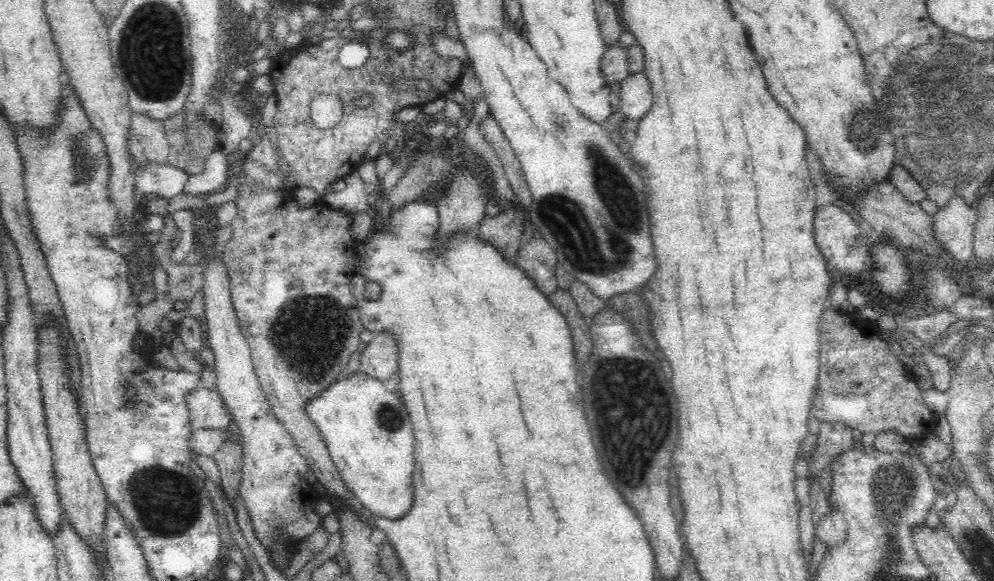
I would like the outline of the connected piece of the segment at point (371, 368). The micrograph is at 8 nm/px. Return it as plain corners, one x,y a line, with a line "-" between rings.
378,331
373,345
363,345
360,356
360,371
383,383
398,371
398,345
396,337
388,331

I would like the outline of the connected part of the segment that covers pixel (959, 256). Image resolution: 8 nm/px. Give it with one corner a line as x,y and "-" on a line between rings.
952,196
944,208
933,214
933,235
936,242
957,264
973,260
973,234
978,218
977,206
964,202
961,196

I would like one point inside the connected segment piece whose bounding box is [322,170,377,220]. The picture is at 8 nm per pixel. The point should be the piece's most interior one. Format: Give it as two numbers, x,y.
353,198

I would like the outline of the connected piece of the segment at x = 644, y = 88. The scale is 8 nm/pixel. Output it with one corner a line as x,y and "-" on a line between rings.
644,71
629,73
619,89
620,112
626,120
640,121
653,104
652,87

